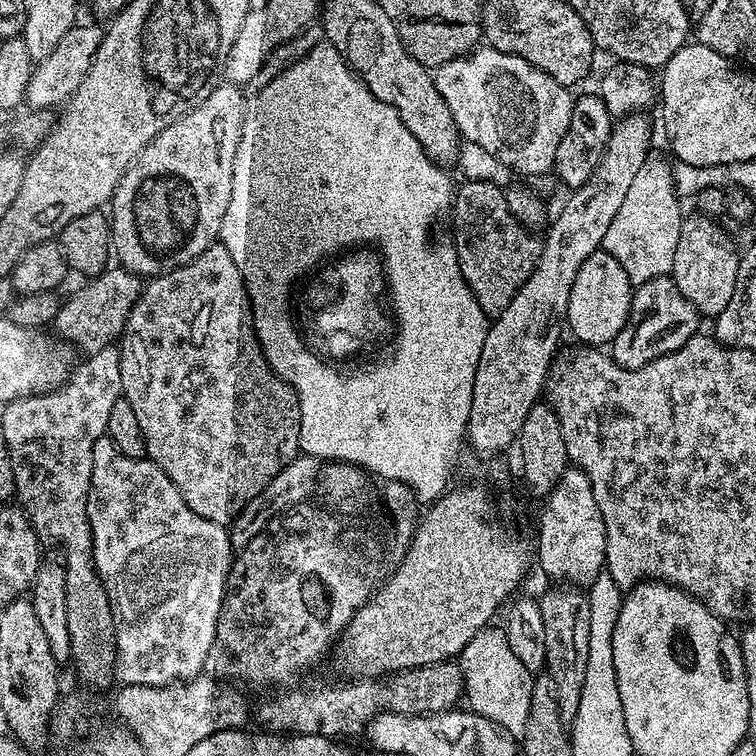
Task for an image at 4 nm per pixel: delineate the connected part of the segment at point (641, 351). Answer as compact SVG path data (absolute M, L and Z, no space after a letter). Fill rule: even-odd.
M671 275L650 278L644 284L635 285L632 306L621 332L610 343L610 355L623 368L641 368L654 358L662 358L682 346L691 336L697 335L696 328L702 317L694 305L682 298L682 290L672 281Z

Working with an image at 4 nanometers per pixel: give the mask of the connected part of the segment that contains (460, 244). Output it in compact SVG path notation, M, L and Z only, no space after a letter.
M464 180L455 189L450 209L452 216L451 243L456 249L458 266L466 286L478 298L484 315L495 318L510 306L514 294L530 278L540 257L541 241L531 231L523 228L510 214L504 197L504 188L488 181Z

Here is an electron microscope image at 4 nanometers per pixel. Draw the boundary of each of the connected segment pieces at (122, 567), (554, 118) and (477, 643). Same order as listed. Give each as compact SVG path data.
M107 434L98 438L98 442L94 442L94 466L88 491L88 521L92 531L92 559L96 561L96 570L100 573L100 580L110 598L112 621L116 627L115 679L120 679L121 685L133 684L134 686L161 688L163 684L183 682L191 680L193 676L201 675L204 672L206 658L210 654L210 646L214 642L214 630L218 626L218 614L222 610L222 602L224 601L224 588L228 585L228 572L232 569L234 559L229 529L225 525L210 522L206 518L194 514L194 510L190 510L190 506L186 506L178 486L174 486L174 482L170 482L170 478L157 464L147 458L142 460L126 458L126 454L122 454L122 450L118 450L118 446L114 446L114 442Z
M491 46L477 47L469 52L467 56L459 56L450 62L446 62L441 68L435 69L434 79L438 86L438 94L442 94L442 98L446 98L446 106L450 106L450 114L454 118L456 129L459 130L461 137L465 141L479 144L487 153L494 154L495 158L508 165L513 173L520 175L521 172L521 177L530 178L526 176L540 176L543 172L551 173L553 171L556 155L558 154L558 145L562 143L562 138L566 138L566 134L570 130L570 118L572 117L572 106L574 103L573 93L568 93L571 91L565 85L554 82L554 78L550 78L550 74L538 70L530 62L526 62L526 58L503 52Z
M488 625L466 644L458 657L463 670L465 699L469 709L513 736L524 733L526 719L530 714L530 697L533 694L534 674L522 665L510 648L507 631Z

